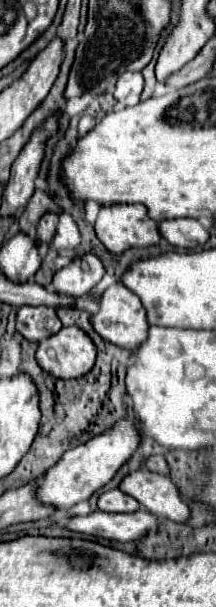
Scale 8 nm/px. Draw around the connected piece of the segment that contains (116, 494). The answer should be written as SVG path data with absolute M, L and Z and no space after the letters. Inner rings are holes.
M119 488L103 492L99 496L99 510L103 512L135 512L137 508L139 508L139 502L127 496L125 492L121 492Z

